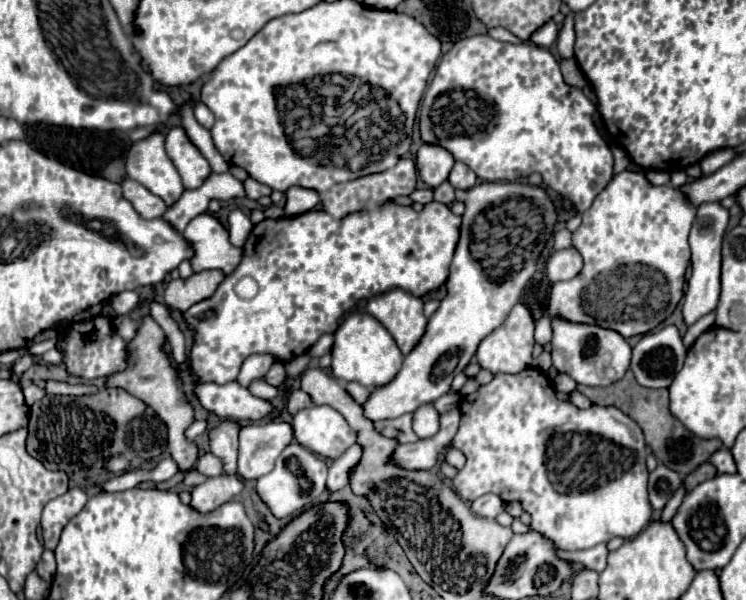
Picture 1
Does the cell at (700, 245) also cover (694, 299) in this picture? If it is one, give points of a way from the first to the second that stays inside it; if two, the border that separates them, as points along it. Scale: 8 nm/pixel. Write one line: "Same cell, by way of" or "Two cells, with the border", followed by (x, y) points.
Same cell, by way of (701, 275)

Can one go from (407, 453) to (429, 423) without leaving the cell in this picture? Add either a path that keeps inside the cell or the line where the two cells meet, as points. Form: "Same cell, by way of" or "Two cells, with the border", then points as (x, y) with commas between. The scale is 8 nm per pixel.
Two cells, with the border (420, 439), (431, 439), (433, 436), (437, 435), (437, 432), (439, 432), (440, 430), (440, 415)

